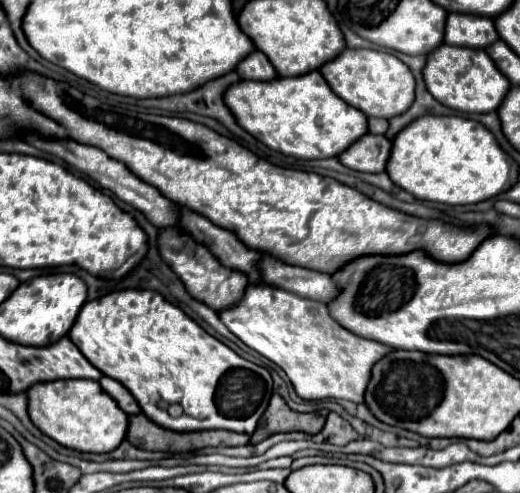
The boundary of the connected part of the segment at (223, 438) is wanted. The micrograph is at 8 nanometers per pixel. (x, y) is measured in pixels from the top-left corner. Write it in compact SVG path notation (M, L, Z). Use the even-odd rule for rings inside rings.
M143 413L129 417L129 429L125 439L147 451L169 451L169 453L185 453L203 447L217 445L247 445L249 435L233 433L233 431L193 431L193 433L177 433L155 425Z

